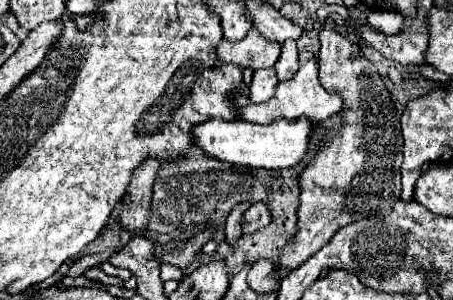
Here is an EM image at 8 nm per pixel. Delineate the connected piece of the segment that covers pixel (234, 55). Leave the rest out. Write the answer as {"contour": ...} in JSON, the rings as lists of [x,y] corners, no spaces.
{"contour":[[[251,28],[251,32],[235,44],[221,40],[217,56],[221,62],[231,62],[239,68],[271,68],[279,58],[279,44],[271,44],[255,28]]]}

